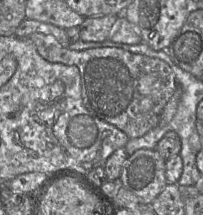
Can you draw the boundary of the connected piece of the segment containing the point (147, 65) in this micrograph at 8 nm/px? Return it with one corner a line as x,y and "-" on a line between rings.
32,33
27,38
46,61
76,66
85,107
101,121
123,131
129,139
141,137
158,126
161,113
177,88
172,69
160,59
111,47
70,50
42,33

